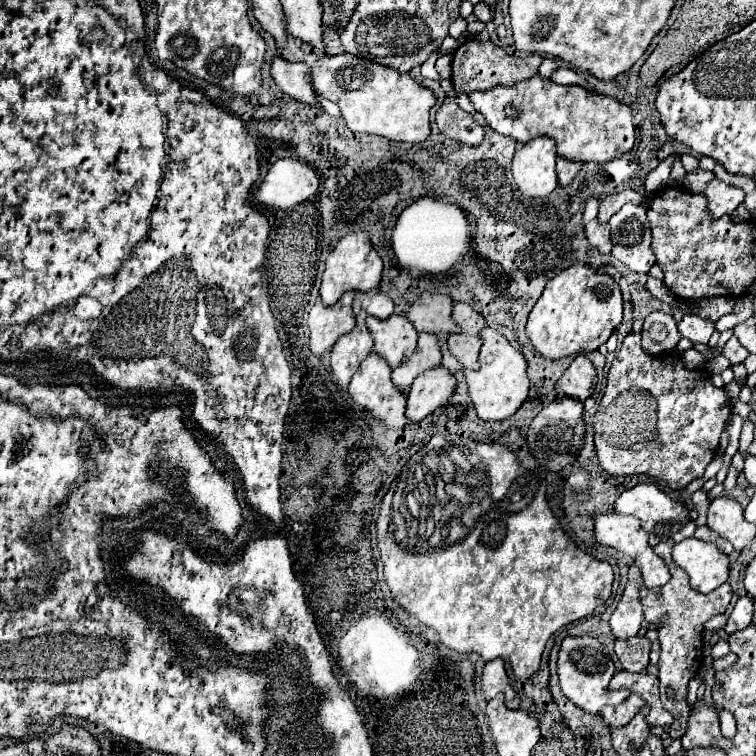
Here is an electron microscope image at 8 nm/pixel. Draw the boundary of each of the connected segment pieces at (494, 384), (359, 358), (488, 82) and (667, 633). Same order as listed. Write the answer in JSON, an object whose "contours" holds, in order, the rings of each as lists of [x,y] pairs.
{"contours":[[[[486,327],[480,337],[484,339],[484,345],[480,349],[480,369],[464,371],[468,389],[470,389],[470,397],[472,397],[472,403],[474,403],[480,419],[504,421],[504,419],[512,417],[520,409],[520,405],[528,399],[528,391],[530,391],[530,379],[526,373],[528,363],[526,363],[524,355],[520,351],[516,351],[502,333]]],[[[358,313],[356,327],[350,333],[342,335],[332,347],[332,373],[342,389],[348,387],[350,377],[356,373],[360,363],[368,357],[368,353],[374,347],[372,335],[368,333],[364,319],[366,313]]],[[[472,37],[466,43],[462,43],[452,55],[452,83],[458,93],[484,91],[484,89],[492,89],[496,85],[514,85],[516,81],[528,79],[534,73],[538,73],[540,63],[542,63],[540,55],[514,57],[514,55],[508,55],[502,47],[494,45],[492,41],[480,41],[480,39]]],[[[662,541],[660,545],[654,547],[656,555],[660,555],[668,565],[670,565],[670,573],[672,573],[672,579],[664,585],[664,587],[656,587],[656,589],[640,589],[640,599],[642,599],[642,605],[644,605],[644,619],[648,623],[656,621],[658,617],[662,617],[664,613],[668,613],[668,623],[662,625],[658,629],[658,639],[660,639],[660,645],[662,645],[662,653],[660,653],[660,663],[658,663],[658,669],[660,669],[660,695],[662,695],[662,703],[664,703],[664,709],[670,711],[674,717],[678,719],[684,719],[688,713],[690,713],[690,703],[686,701],[686,695],[688,695],[688,681],[698,673],[700,669],[700,663],[704,659],[704,653],[702,653],[702,625],[714,617],[714,615],[720,615],[726,611],[730,599],[732,599],[732,589],[728,583],[724,583],[722,587],[714,589],[712,593],[708,595],[702,595],[698,591],[694,591],[688,583],[688,575],[684,569],[680,569],[674,561],[672,561],[672,545],[674,541]]]]}

